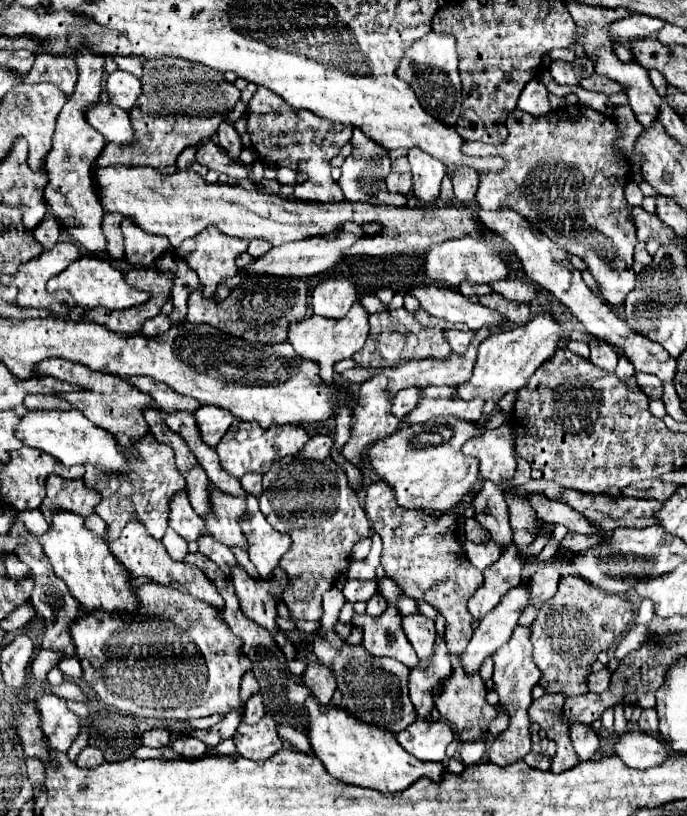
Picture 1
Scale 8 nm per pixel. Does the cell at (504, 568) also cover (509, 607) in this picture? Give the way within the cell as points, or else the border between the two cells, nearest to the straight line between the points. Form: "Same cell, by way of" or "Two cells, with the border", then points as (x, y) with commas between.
Two cells, with the border (479, 621), (484, 616), (487, 616), (488, 612), (491, 612), (492, 608), (495, 608), (512, 588), (523, 584)

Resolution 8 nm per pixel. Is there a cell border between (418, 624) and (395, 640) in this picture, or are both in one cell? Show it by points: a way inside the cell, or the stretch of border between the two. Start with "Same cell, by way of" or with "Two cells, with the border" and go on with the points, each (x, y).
Two cells, with the border (403, 617), (402, 628), (404, 634), (406, 635), (406, 638), (408, 638), (409, 641)

